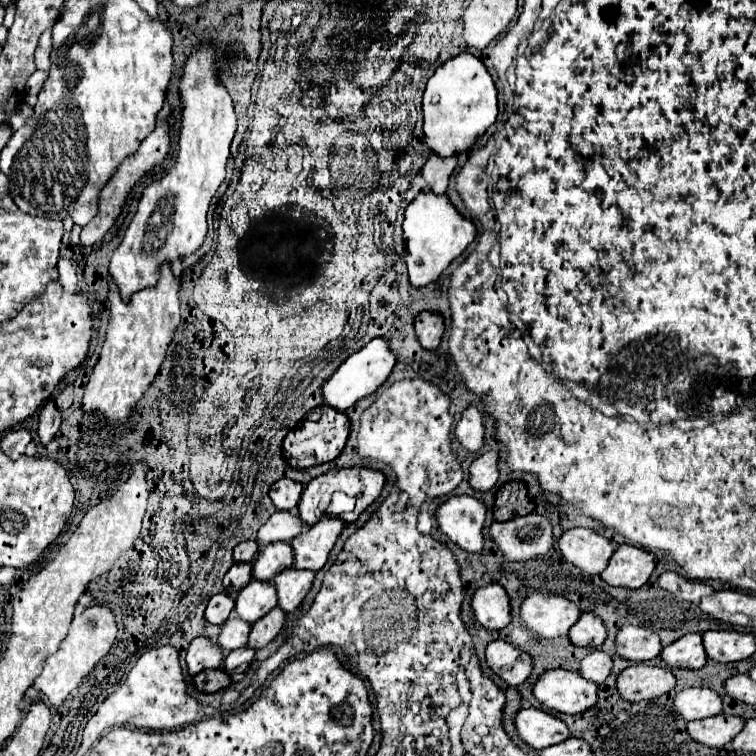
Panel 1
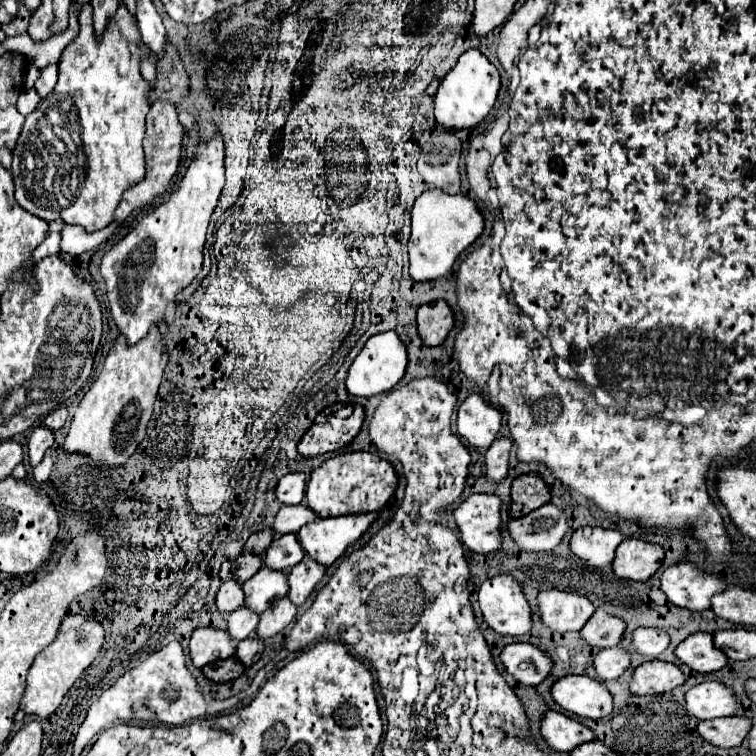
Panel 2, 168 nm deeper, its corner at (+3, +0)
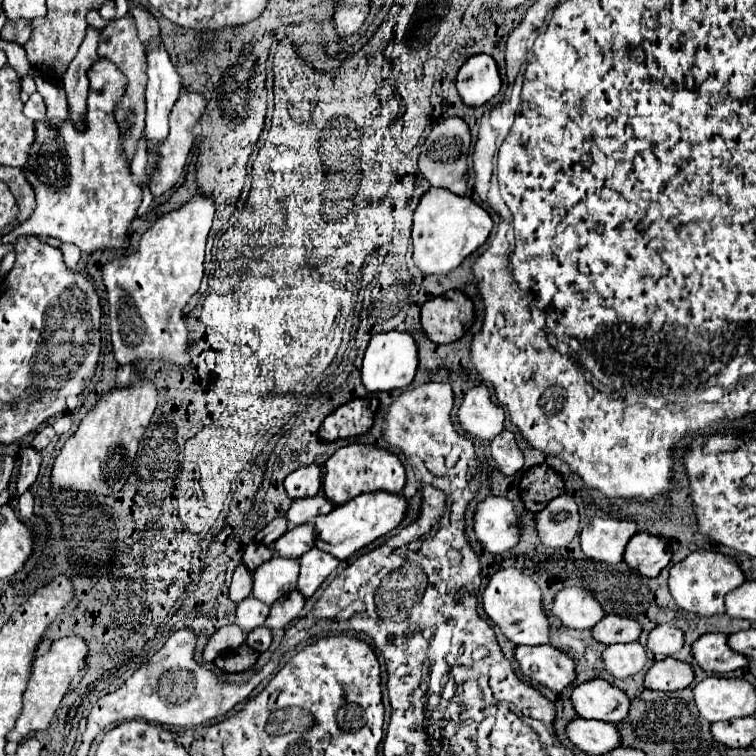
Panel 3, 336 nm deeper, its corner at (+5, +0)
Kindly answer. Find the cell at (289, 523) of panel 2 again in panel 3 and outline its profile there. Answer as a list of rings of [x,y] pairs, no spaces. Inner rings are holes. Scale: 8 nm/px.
[[[323,493],[307,499],[295,499],[287,511],[287,521],[289,527],[297,527],[303,523],[311,523],[317,515],[325,515],[333,509],[335,505],[323,497]]]

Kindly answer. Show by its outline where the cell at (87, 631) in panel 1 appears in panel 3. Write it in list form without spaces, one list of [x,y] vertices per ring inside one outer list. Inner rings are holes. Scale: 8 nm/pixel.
[[[71,635],[71,637],[63,637],[63,639],[53,641],[53,645],[49,647],[49,651],[35,659],[29,685],[27,685],[27,689],[23,693],[23,709],[21,709],[21,715],[19,715],[13,731],[7,737],[9,741],[19,743],[27,735],[31,735],[33,731],[43,731],[43,729],[49,727],[49,721],[55,715],[55,711],[57,711],[63,695],[67,693],[69,683],[81,671],[81,667],[85,663],[85,657],[87,657],[87,645],[85,645],[85,641],[81,637]]]

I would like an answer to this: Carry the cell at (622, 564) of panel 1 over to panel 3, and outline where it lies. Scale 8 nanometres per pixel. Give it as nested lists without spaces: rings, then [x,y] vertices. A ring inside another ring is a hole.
[[[635,533],[627,543],[623,561],[645,577],[657,577],[671,561],[669,541],[649,533]]]

